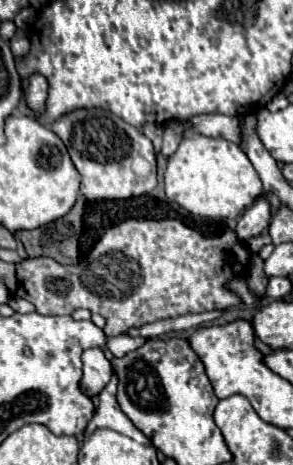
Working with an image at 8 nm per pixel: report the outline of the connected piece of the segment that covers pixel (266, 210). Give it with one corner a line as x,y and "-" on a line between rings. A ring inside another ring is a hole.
259,196
259,198
255,200
255,206
249,206
249,208
243,212
243,216
239,218
237,228
235,228
237,240
239,240
239,242
247,242
247,240
251,240
253,236
259,236
263,230
267,230
269,220
271,220
269,202
267,202
263,196

